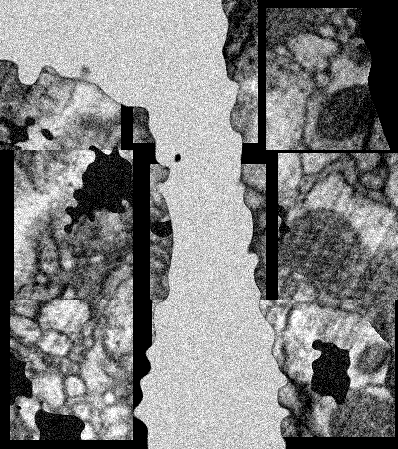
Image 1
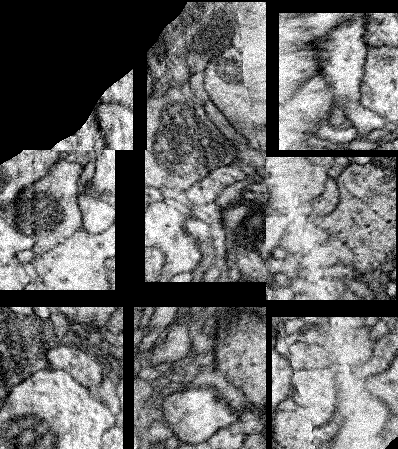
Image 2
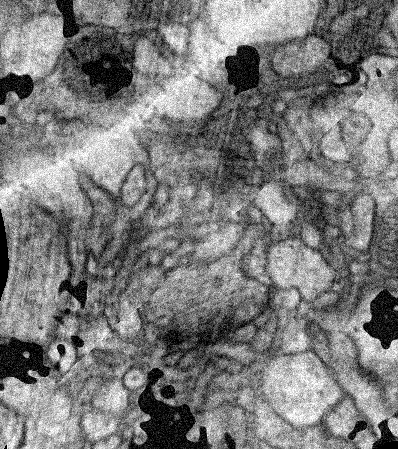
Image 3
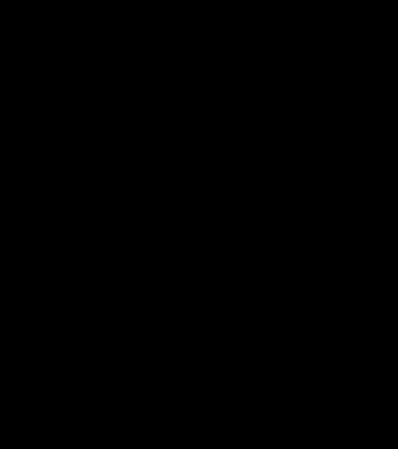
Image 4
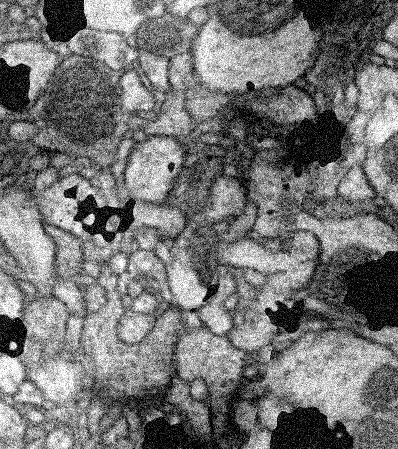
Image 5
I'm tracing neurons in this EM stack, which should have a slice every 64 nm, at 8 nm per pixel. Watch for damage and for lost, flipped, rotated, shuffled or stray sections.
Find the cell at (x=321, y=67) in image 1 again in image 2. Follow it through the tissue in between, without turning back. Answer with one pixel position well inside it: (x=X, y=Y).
(x=9, y=278)

